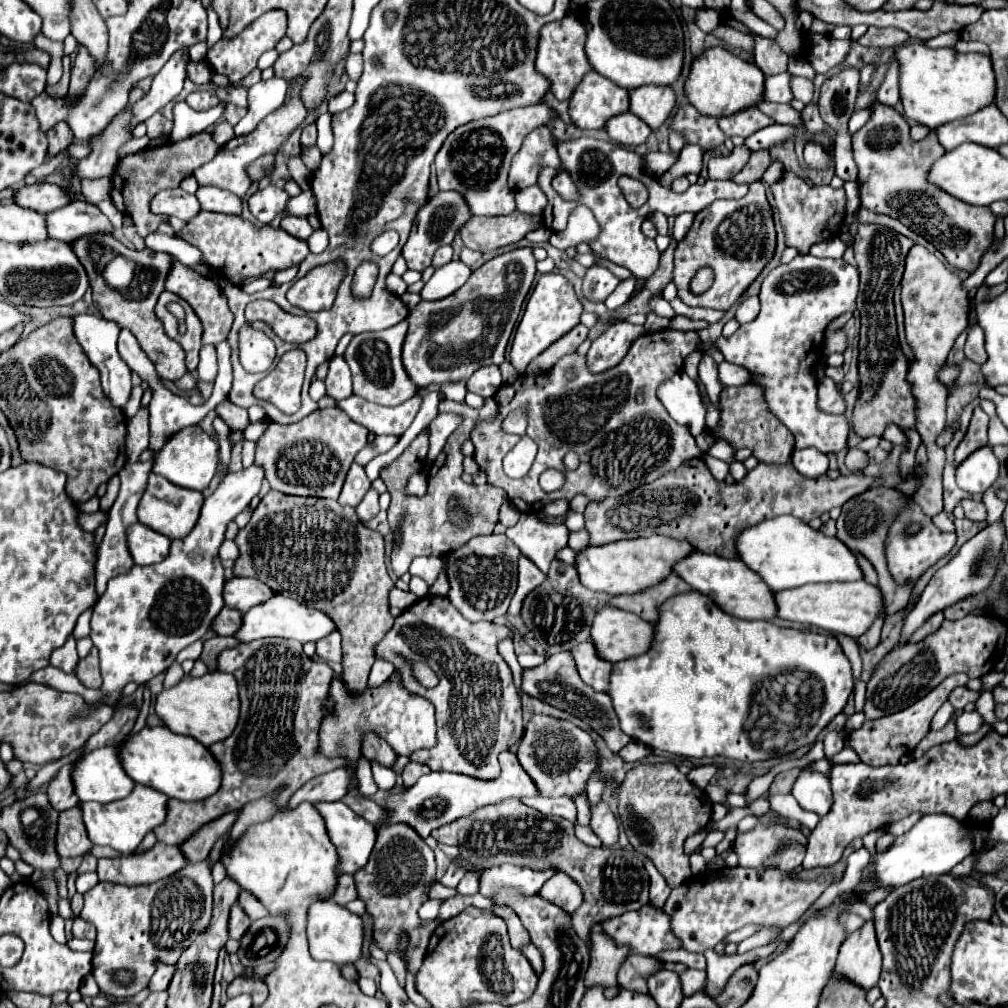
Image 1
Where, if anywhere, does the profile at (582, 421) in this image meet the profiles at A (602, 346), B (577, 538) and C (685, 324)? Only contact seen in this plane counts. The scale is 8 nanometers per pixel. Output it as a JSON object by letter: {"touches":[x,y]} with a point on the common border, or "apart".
{"A":{"touches":[615,364]},"B":"apart","C":{"touches":[682,330]}}

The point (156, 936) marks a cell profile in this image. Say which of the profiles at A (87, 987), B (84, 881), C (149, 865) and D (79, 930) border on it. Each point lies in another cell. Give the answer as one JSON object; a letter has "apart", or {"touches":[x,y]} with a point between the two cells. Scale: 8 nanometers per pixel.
{"A":{"touches":[96,983]},"B":{"touches":[92,887]},"C":{"touches":[143,884]},"D":{"touches":[91,923]}}

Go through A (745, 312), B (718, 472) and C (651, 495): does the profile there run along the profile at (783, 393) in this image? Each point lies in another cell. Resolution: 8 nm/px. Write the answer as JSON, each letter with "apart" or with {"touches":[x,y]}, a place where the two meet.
{"A":{"touches":[757,314]},"B":"apart","C":"apart"}

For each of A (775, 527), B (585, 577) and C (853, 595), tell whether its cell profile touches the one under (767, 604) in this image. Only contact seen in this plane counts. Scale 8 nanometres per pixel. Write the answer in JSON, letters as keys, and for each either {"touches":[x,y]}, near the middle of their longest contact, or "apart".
{"A":{"touches":[756,573]},"B":{"touches":[681,560]},"C":{"touches":[775,604]}}

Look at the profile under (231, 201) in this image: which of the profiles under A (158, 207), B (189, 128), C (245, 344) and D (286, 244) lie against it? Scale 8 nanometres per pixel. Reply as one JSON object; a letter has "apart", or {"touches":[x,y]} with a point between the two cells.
{"A":{"touches":[198,201]},"B":"apart","C":"apart","D":{"touches":[221,213]}}

